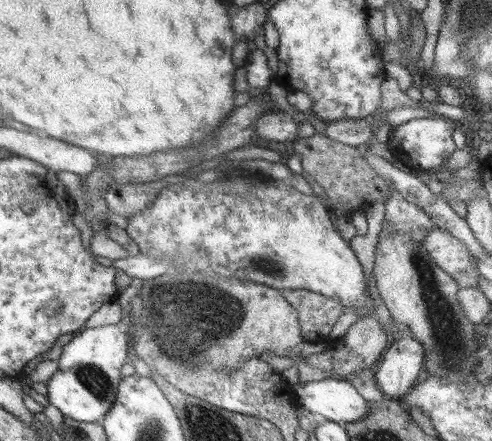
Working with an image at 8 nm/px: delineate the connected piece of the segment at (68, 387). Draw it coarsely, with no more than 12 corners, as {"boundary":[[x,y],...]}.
{"boundary":[[121,324],[61,348],[46,397],[67,418],[101,424],[129,360]]}

